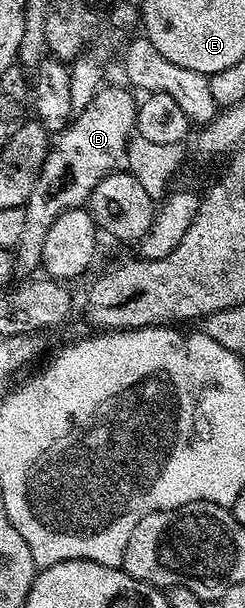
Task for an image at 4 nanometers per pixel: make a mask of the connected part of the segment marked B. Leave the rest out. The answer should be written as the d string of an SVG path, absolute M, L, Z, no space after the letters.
M103 85L102 89L96 92L96 96L92 96L92 104L88 104L88 108L77 111L70 124L57 135L56 141L51 145L48 156L44 160L44 168L40 168L40 180L36 180L36 188L32 188L32 196L28 196L26 201L24 233L20 235L20 244L16 248L16 266L19 271L34 269L37 271L41 267L44 239L48 236L48 228L56 224L56 216L85 207L90 201L90 194L96 188L96 184L100 184L100 180L106 174L115 173L125 159L126 143L135 133L134 121L138 102L133 98L135 95L125 85L122 86Z

